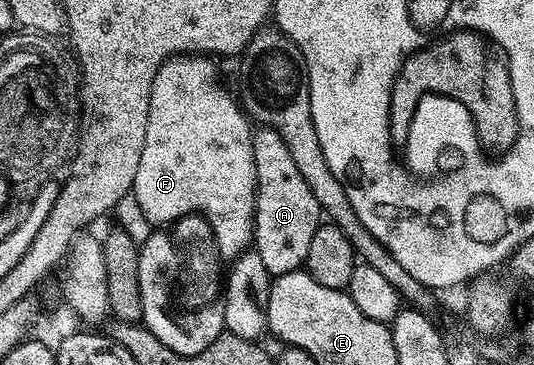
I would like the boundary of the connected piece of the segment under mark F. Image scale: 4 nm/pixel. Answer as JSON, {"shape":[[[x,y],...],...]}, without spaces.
{"shape":[[[187,53],[169,59],[152,81],[152,97],[148,105],[148,133],[144,137],[144,153],[140,153],[140,169],[132,192],[154,225],[173,224],[186,215],[199,214],[211,226],[221,258],[232,261],[251,246],[254,238],[254,194],[256,193],[256,161],[252,157],[252,123],[239,100],[218,87],[214,67],[209,58]]]}

